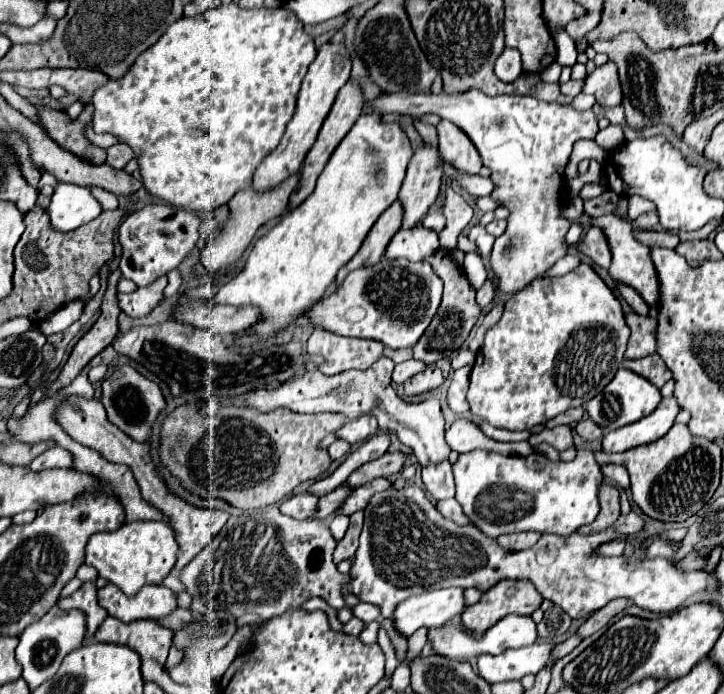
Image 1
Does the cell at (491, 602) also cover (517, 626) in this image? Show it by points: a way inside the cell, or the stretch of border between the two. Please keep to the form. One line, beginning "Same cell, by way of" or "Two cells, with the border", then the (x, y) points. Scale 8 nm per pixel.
Two cells, with the border (460, 624), (465, 630), (471, 631), (473, 634), (482, 634), (508, 615), (532, 616)

